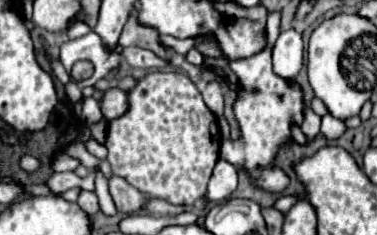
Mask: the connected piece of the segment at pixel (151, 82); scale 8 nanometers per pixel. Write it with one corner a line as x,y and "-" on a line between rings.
148,72
146,76
136,80
136,86
128,92
128,110
118,118
118,120
110,120
108,122
108,130
106,130
106,148
108,148
108,162
112,168
112,174
124,178
128,184
132,184
136,190
140,190
142,194
148,194
152,198
162,198
168,200
172,204
194,204
200,196
206,194
206,184
210,180
212,168
218,162
218,148
220,148
220,128
218,128
218,120
216,116
208,110
208,106
202,100
200,90
196,88
196,84
182,72

